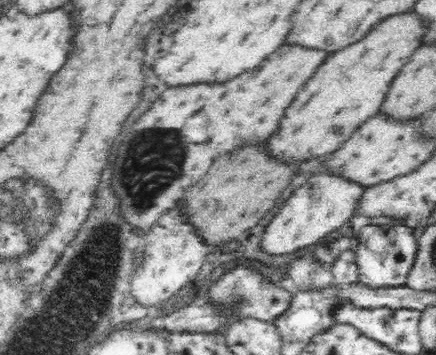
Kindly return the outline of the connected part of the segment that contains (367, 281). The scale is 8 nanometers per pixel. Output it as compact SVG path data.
M367 225L358 234L359 241L354 244L360 271L360 282L367 288L378 290L405 286L408 270L412 268L416 254L416 239L411 230L404 225Z

